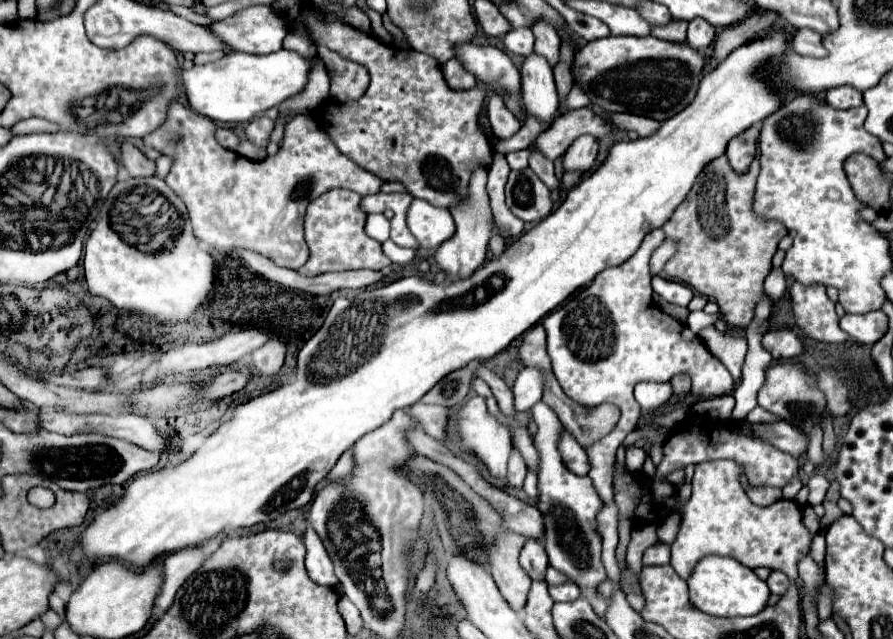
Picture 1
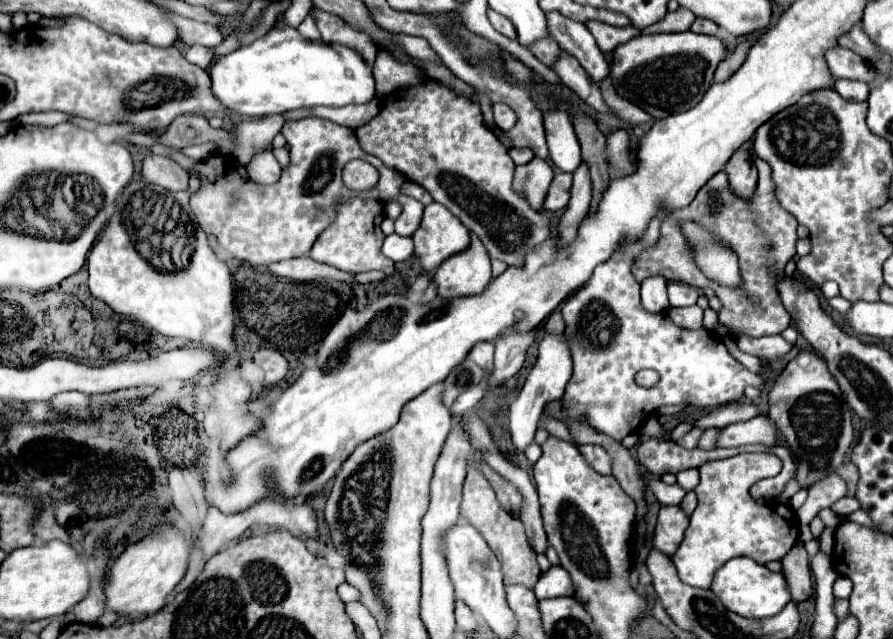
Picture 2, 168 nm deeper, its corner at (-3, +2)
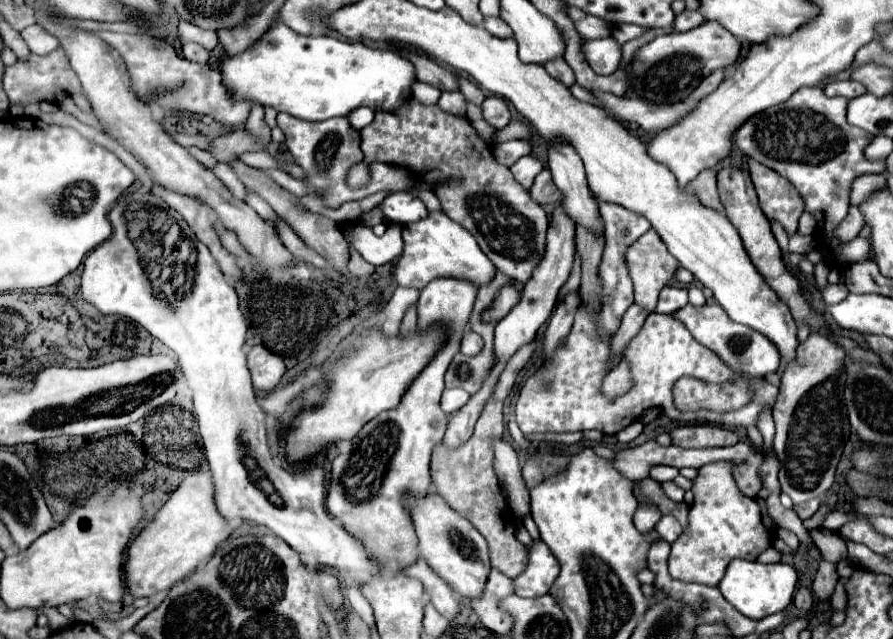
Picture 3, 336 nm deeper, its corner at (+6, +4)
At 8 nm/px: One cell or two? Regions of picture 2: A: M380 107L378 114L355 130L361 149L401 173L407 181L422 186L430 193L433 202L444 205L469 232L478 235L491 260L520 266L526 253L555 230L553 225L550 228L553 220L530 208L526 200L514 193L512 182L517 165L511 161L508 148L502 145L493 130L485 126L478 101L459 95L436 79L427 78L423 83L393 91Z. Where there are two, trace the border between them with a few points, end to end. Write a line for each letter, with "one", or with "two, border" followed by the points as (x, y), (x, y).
A: one

